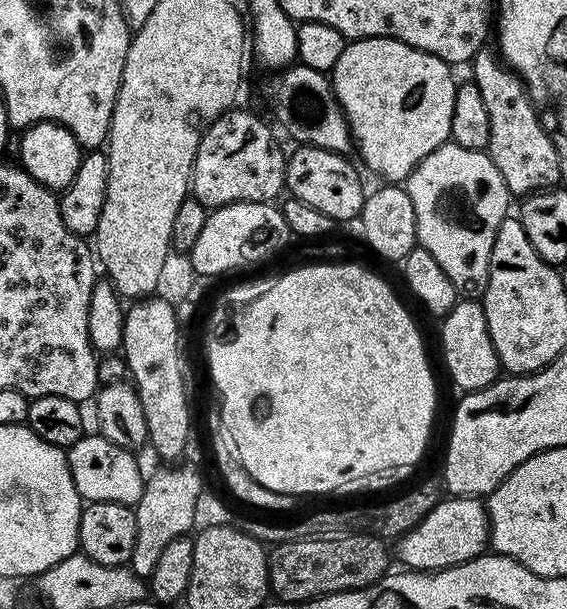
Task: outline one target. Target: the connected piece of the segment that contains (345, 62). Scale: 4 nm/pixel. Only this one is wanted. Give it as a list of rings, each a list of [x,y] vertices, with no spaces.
[[[375,37],[346,42],[331,72],[334,97],[349,124],[355,151],[381,181],[389,185],[404,184],[423,157],[450,142],[451,113],[455,109],[455,93],[459,86],[458,80],[453,80],[453,71],[454,68],[439,57],[398,39]]]

